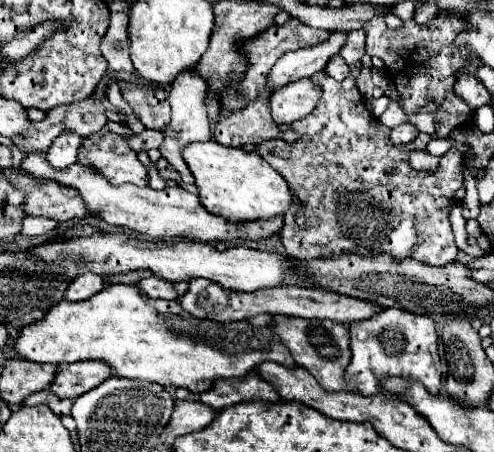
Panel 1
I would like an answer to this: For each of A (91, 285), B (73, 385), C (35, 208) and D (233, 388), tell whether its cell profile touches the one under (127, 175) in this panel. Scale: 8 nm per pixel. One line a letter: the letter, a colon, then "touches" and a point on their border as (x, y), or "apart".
A: apart
B: apart
C: apart
D: apart

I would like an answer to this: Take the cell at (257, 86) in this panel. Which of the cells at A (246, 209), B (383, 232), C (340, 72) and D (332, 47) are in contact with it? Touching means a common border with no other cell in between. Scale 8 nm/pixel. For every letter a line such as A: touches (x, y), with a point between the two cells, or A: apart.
A: touches (226, 145)
B: touches (269, 140)
C: apart
D: touches (287, 52)

